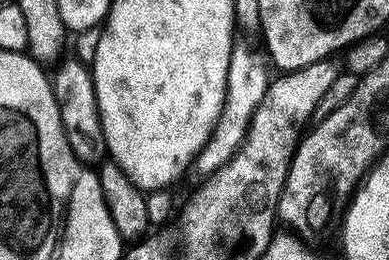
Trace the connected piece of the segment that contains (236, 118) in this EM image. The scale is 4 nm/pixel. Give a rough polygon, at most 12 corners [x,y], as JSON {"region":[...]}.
{"region":[[241,45],[225,108],[195,160],[208,177],[237,151],[270,76]]}

